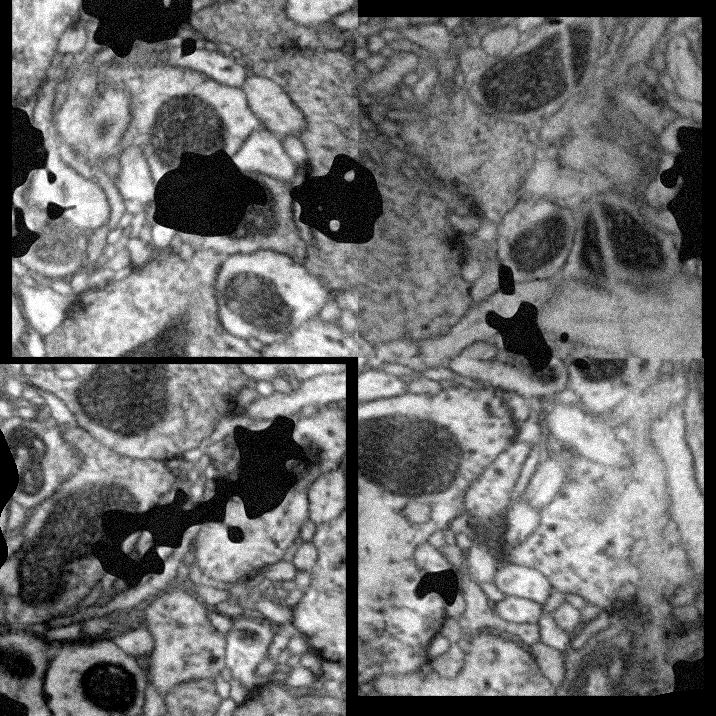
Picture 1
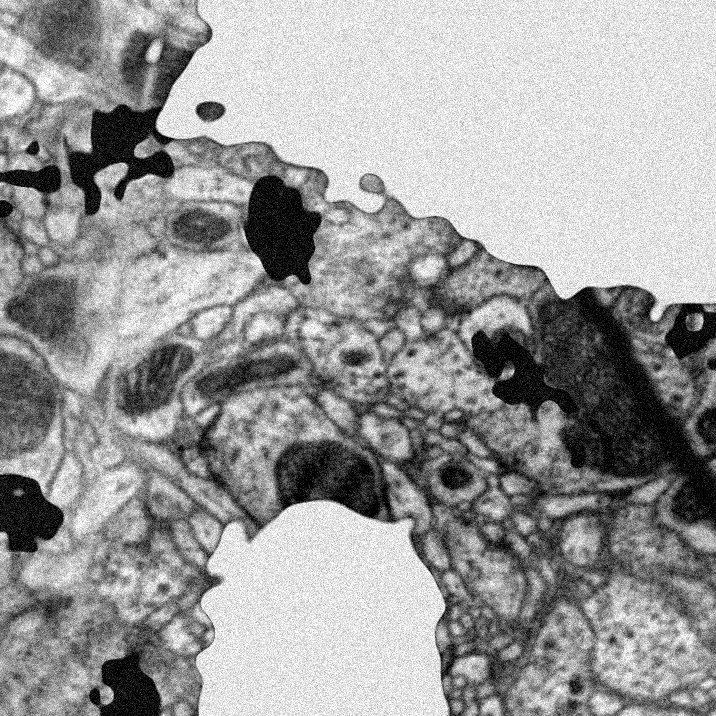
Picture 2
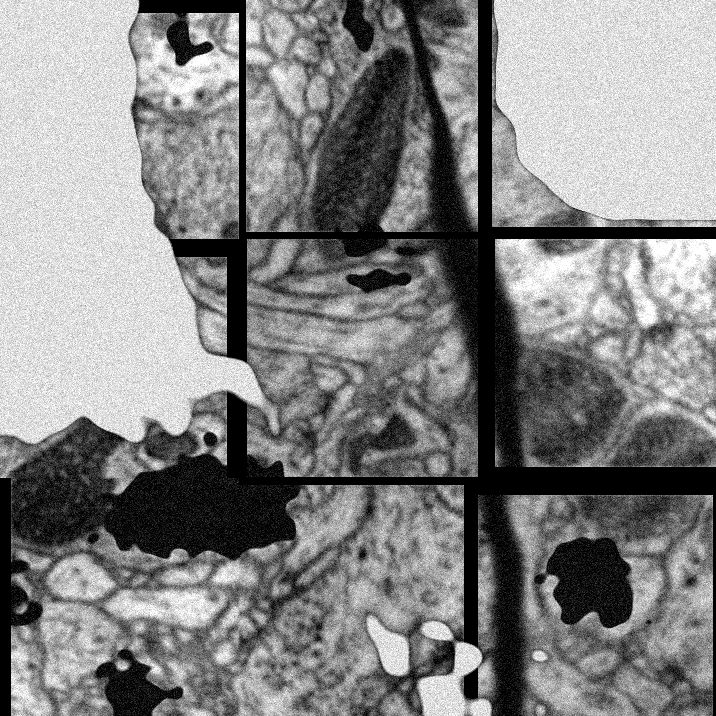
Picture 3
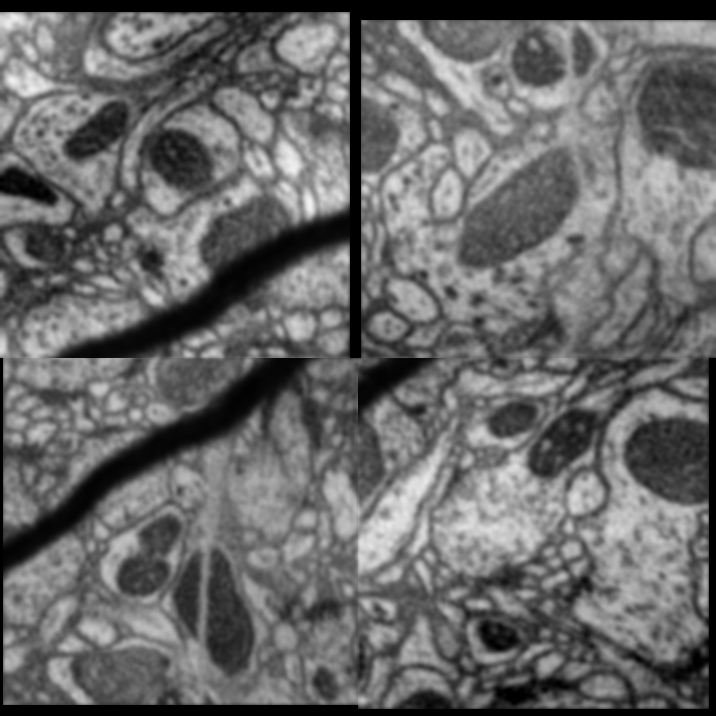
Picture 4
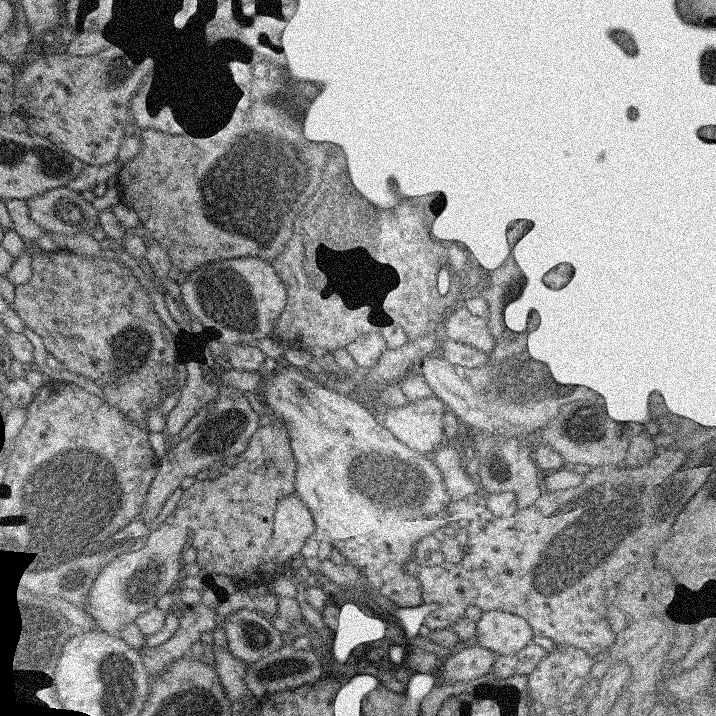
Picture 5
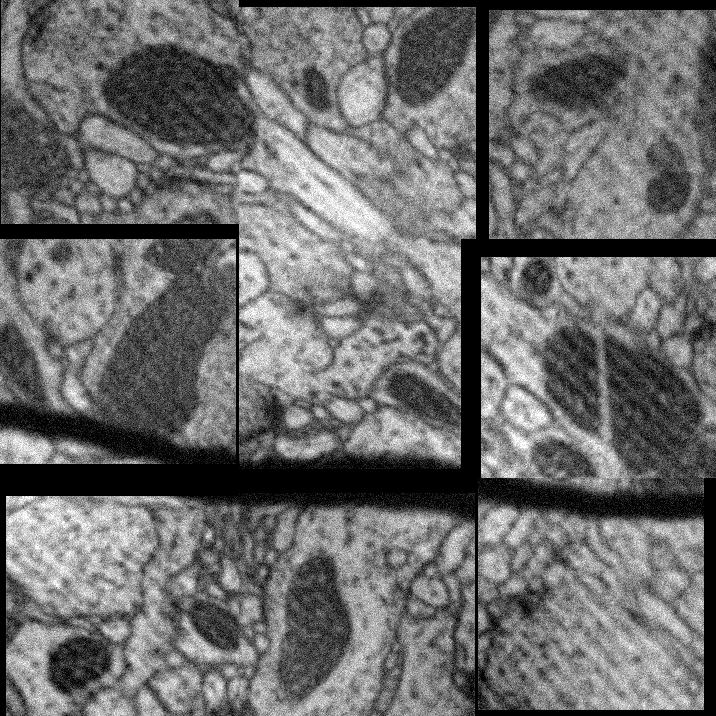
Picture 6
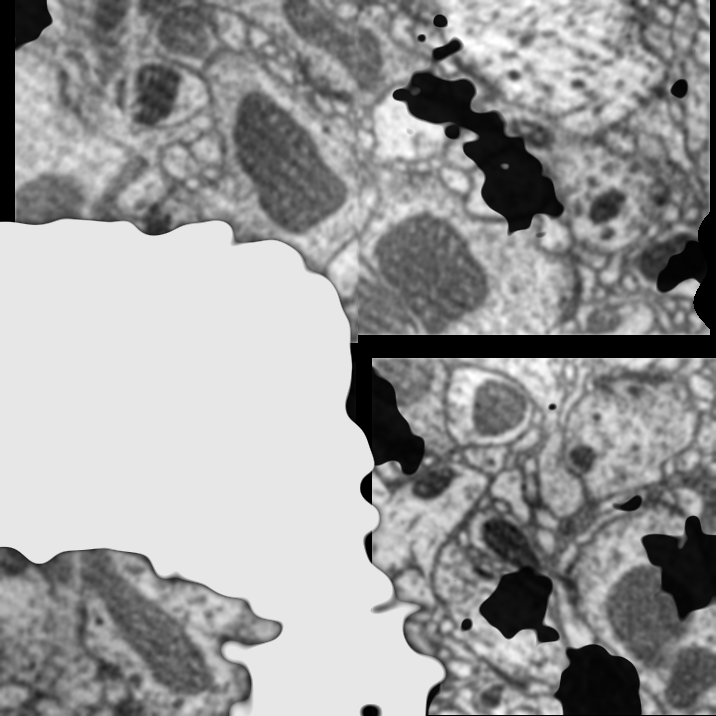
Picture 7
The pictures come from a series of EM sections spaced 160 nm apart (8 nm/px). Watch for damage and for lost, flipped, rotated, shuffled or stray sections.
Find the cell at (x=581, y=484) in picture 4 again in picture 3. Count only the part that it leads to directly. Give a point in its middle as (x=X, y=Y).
(x=346, y=507)

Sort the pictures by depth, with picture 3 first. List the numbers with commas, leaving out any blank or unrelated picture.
3, 6, 2, 1, 4, 5, 7

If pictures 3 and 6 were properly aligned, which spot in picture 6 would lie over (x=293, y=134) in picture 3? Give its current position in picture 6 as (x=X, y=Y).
(x=361, y=34)

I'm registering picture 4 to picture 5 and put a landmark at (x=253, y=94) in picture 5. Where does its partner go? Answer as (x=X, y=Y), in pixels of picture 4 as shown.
(x=257, y=137)

